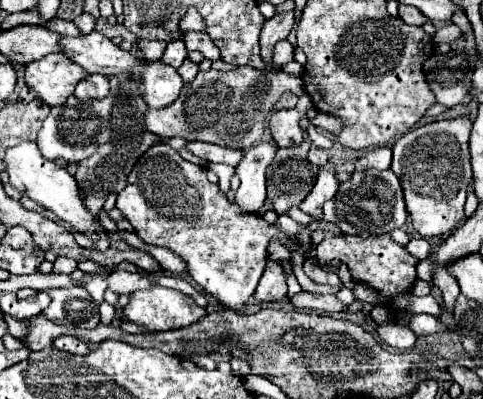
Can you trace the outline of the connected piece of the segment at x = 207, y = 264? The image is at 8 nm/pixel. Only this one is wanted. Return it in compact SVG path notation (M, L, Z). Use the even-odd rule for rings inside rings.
M156 143L152 145L134 165L134 169L128 175L126 187L118 193L116 207L122 211L122 215L130 221L136 235L148 243L148 245L160 245L172 249L176 255L180 255L190 271L190 277L204 287L210 295L214 295L224 307L240 311L244 309L246 301L254 295L256 285L264 273L266 265L266 247L272 237L276 237L280 243L286 245L288 235L274 229L274 225L266 223L260 215L240 213L236 205L232 205L226 195L220 193L218 185L210 183L206 179L206 169L194 163L184 161L178 155L176 163L176 149Z

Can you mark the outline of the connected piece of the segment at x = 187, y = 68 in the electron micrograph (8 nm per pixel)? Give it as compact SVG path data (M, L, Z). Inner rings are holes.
M186 59L186 61L178 67L178 73L182 75L182 79L184 79L186 83L190 83L190 81L196 77L196 73L198 73L198 63Z

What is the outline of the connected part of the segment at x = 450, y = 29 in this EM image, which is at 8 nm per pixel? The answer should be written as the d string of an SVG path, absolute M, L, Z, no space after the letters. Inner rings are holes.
M450 23L450 25L444 25L444 27L440 27L436 33L434 33L434 37L432 37L432 43L442 43L442 41L454 41L454 39L458 39L462 33L460 33L460 29L454 25L454 23Z

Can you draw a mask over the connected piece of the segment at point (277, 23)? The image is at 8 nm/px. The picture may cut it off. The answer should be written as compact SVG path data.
M280 13L280 15L274 15L272 19L268 19L264 23L262 33L260 33L260 53L262 53L262 61L264 61L268 71L278 69L272 61L274 45L278 41L286 39L292 27L294 27L294 13Z

